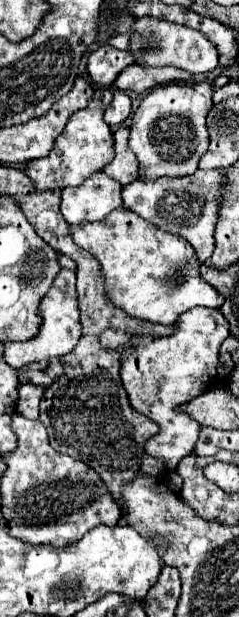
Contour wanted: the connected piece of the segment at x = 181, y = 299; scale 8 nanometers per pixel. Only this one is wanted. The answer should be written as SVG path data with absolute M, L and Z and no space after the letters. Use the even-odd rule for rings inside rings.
M117 209L109 215L107 223L85 223L69 229L73 241L101 263L109 303L123 309L129 317L173 325L181 313L197 305L221 307L223 297L199 273L201 263L193 245L183 237L157 229L137 213Z

